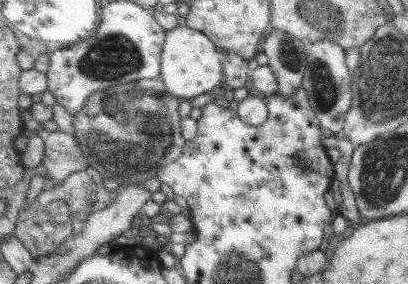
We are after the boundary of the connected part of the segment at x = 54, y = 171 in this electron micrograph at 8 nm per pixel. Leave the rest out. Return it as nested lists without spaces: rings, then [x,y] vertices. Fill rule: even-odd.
[[[42,130],[40,134],[47,143],[44,166],[48,168],[48,174],[56,186],[63,185],[71,174],[88,168],[88,161],[73,135],[61,130]]]

